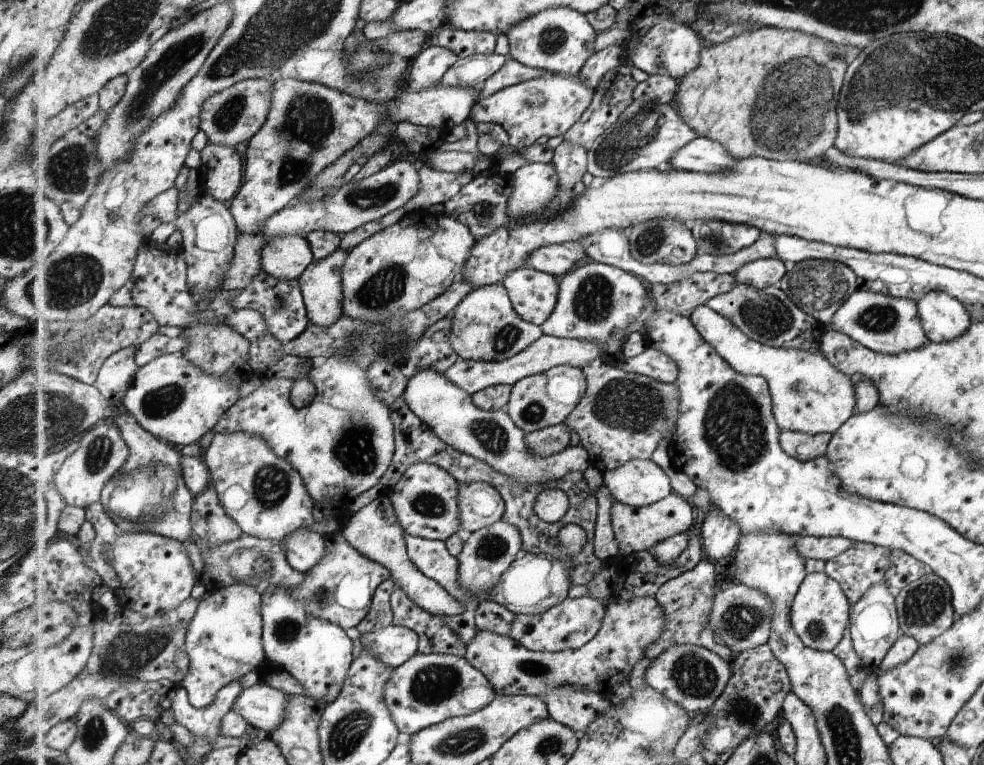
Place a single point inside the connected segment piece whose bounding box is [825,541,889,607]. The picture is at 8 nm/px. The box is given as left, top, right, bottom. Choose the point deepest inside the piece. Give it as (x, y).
(862, 566)

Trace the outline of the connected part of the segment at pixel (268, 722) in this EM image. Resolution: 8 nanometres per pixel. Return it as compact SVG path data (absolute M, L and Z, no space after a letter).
M257 684L243 690L233 709L240 710L251 726L270 735L287 719L290 696L270 685Z

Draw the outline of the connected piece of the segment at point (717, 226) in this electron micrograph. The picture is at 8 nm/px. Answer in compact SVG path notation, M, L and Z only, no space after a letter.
M702 219L691 227L694 238L698 240L700 253L711 255L731 255L737 251L755 245L763 232L752 225L729 223L723 220Z

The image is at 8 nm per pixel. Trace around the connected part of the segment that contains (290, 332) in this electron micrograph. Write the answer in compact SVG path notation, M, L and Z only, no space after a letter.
M264 269L248 288L237 294L231 305L236 309L254 309L258 311L266 321L268 332L281 342L281 346L301 336L311 325L300 280L283 281L274 278Z

